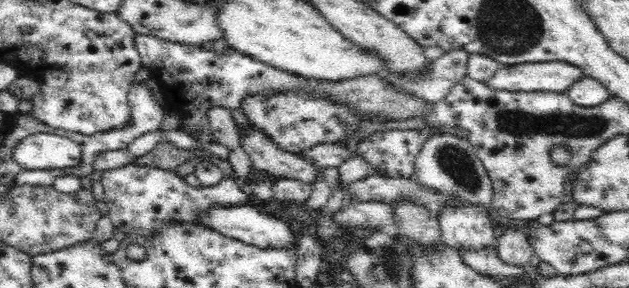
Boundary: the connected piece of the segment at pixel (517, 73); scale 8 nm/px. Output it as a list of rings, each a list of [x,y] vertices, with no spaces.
[[[565,62],[513,64],[499,66],[481,83],[498,91],[564,93],[582,75],[579,68]]]

